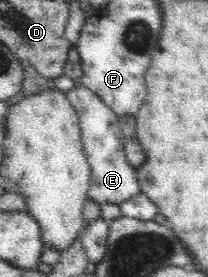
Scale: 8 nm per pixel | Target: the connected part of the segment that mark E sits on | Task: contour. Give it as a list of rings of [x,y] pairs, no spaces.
[[[84,85],[74,87],[64,93],[71,106],[76,110],[81,131],[83,152],[91,169],[87,198],[98,204],[120,204],[134,194],[141,192],[136,172],[127,162],[125,138],[122,135],[119,119],[99,100],[98,95]]]

